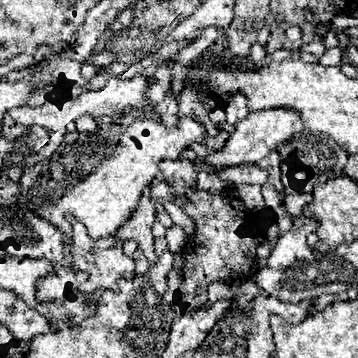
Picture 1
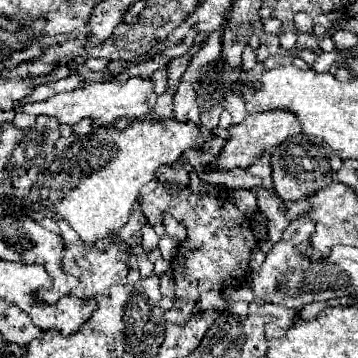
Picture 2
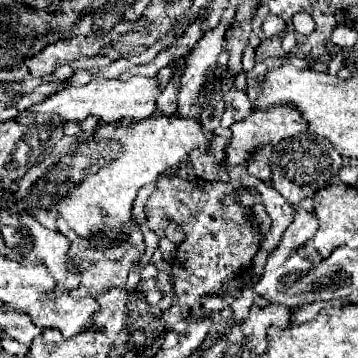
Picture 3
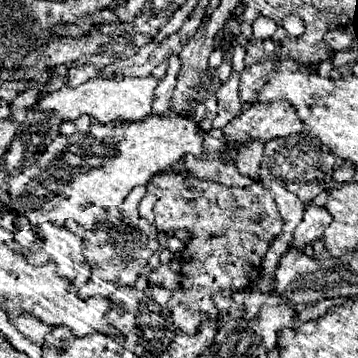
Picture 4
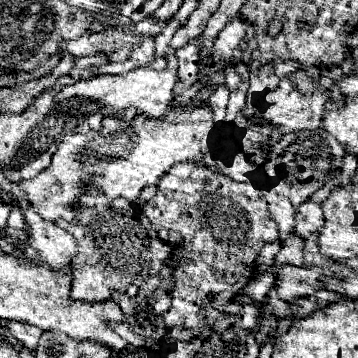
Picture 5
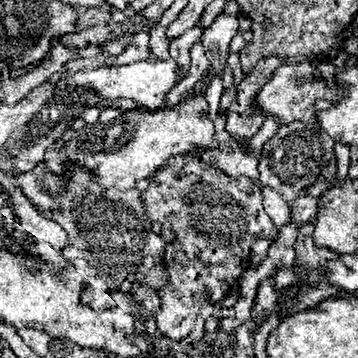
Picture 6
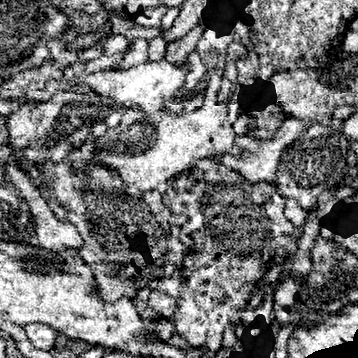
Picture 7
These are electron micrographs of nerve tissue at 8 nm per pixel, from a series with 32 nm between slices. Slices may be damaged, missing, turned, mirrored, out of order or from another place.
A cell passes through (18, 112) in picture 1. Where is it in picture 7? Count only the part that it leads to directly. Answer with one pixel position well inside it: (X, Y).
(150, 85)

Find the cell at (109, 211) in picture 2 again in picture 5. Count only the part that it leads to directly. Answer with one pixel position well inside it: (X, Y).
(123, 157)

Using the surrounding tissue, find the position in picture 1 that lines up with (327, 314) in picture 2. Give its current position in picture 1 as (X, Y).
(335, 308)

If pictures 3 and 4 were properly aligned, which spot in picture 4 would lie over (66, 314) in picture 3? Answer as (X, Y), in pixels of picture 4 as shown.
(75, 312)

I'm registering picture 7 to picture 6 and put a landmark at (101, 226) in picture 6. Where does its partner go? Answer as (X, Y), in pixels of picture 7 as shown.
(119, 232)

